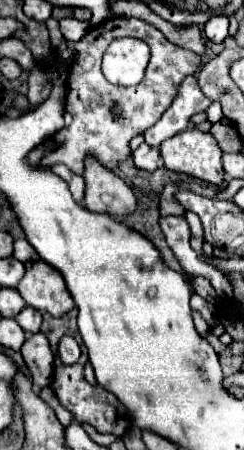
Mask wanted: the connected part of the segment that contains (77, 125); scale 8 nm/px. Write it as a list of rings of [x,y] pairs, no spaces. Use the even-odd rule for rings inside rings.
[[[112,16],[92,28],[74,44],[76,54],[70,64],[64,110],[70,112],[74,120],[70,126],[62,128],[58,134],[54,134],[54,138],[48,140],[46,156],[40,162],[44,166],[54,166],[56,162],[62,162],[68,164],[70,170],[76,170],[78,174],[82,174],[84,170],[86,154],[96,156],[100,162],[104,162],[104,166],[110,168],[116,168],[120,162],[124,162],[130,156],[130,146],[128,146],[130,140],[138,134],[144,134],[164,114],[164,110],[176,98],[180,82],[188,74],[196,74],[200,68],[198,54],[168,42],[158,28],[154,28],[144,20]],[[120,36],[140,38],[151,50],[145,76],[136,86],[112,86],[106,82],[100,70],[104,50],[114,38]]]

